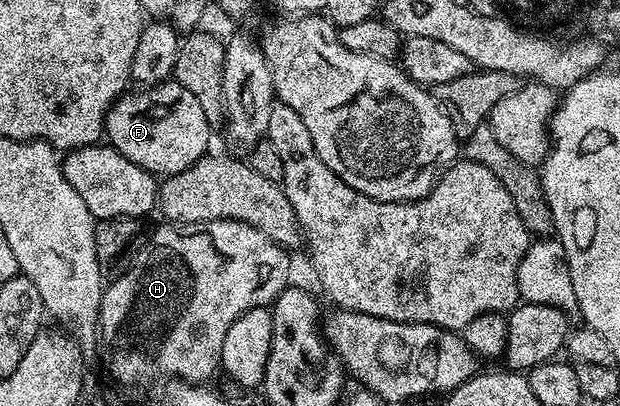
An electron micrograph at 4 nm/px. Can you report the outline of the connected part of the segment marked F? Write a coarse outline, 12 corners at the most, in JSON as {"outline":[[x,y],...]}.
{"outline":[[167,80],[119,96],[104,138],[163,180],[208,154],[200,100]]}

